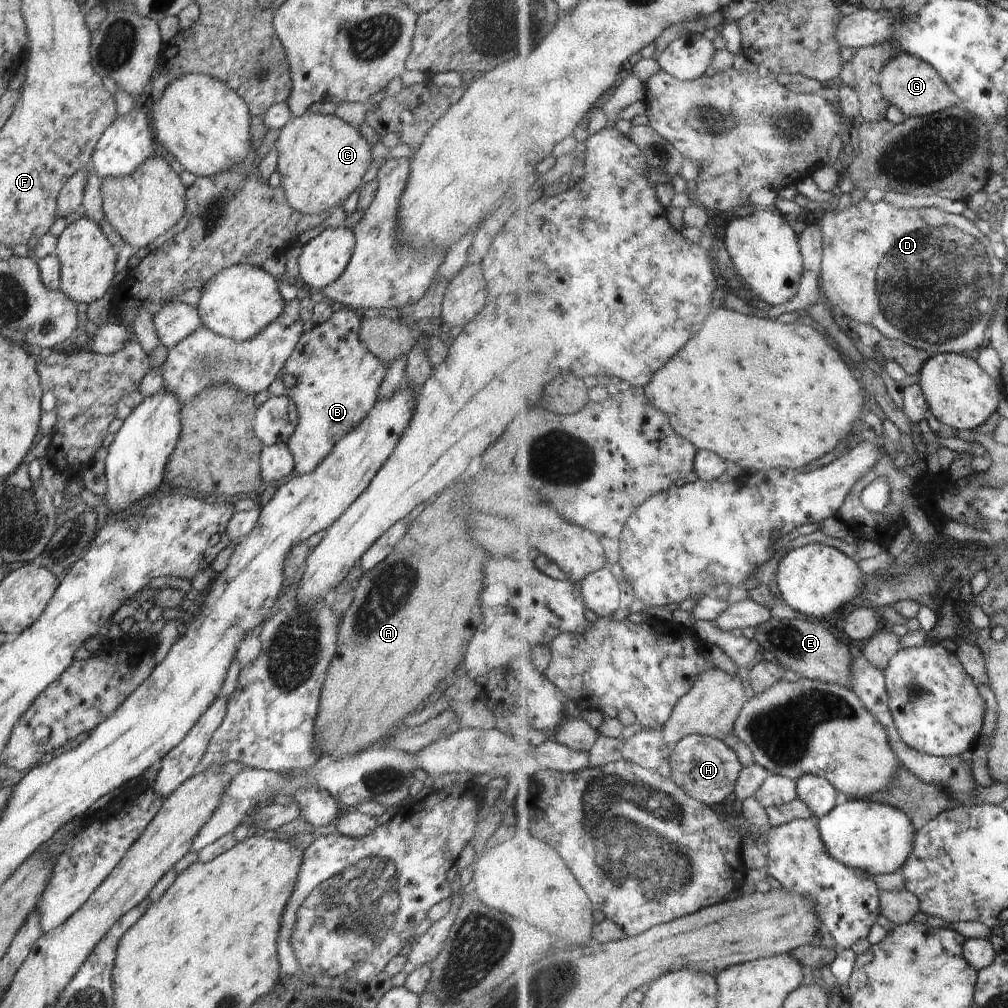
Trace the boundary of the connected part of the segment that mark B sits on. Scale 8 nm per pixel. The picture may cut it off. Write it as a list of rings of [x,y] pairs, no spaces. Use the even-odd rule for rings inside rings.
[[[345,307],[332,312],[328,322],[316,324],[310,332],[303,333],[296,343],[294,352],[285,362],[280,376],[267,389],[270,397],[286,397],[296,405],[297,425],[286,442],[294,458],[295,474],[309,475],[314,472],[330,454],[336,442],[354,430],[378,401],[378,390],[387,372],[387,365],[370,354],[360,342],[358,333],[362,322],[361,315],[352,309]],[[286,374],[296,378],[292,388],[287,388],[282,382]]]

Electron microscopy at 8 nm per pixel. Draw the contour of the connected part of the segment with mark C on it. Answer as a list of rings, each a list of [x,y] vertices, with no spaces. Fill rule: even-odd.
[[[310,112],[300,118],[293,118],[280,130],[276,141],[278,150],[277,170],[280,172],[281,187],[284,189],[288,204],[303,215],[329,212],[357,190],[372,159],[371,145],[365,137],[347,122],[334,116],[314,115]]]

